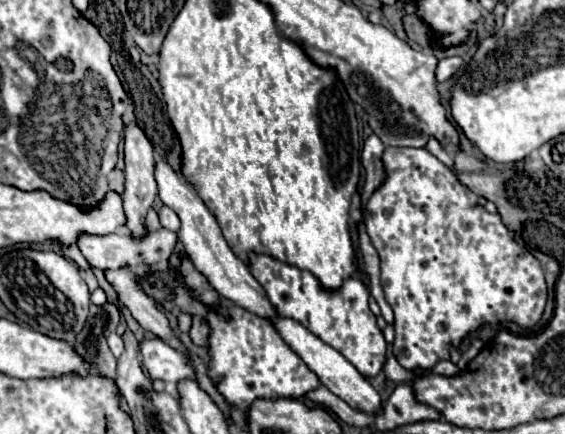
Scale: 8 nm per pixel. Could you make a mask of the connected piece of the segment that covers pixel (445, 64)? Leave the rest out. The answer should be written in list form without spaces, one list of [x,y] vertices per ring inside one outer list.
[[[459,56],[439,60],[439,64],[437,64],[437,82],[447,82],[461,68],[461,64],[463,64],[463,60]]]

